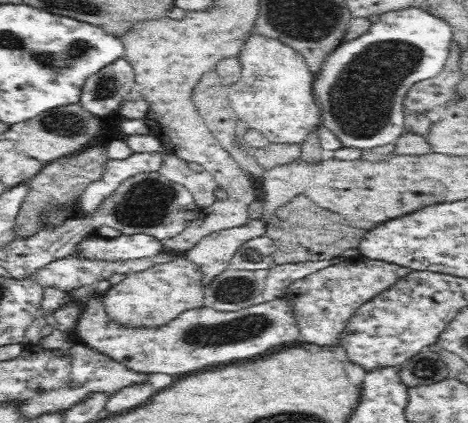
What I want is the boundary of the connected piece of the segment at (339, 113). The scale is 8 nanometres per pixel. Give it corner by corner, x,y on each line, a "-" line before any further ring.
421,6
418,8
405,8
400,11
385,12
372,20
371,25
362,33
358,38
350,40
350,42
340,43
331,53
327,56
322,63
320,72
316,73
313,93
317,99
317,103
321,108
322,122
321,126
327,128
328,131
334,134
335,138
342,143
344,148
352,148
355,150
366,150
376,147
384,147
393,144
395,140
405,132
404,115
403,115
403,98
408,89
415,83
421,80
426,80
436,76
446,62
449,46
451,45
452,31
450,25
445,21
429,12
426,12

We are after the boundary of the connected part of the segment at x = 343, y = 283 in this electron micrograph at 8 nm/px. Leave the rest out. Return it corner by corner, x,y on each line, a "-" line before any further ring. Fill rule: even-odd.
359,254
357,258
342,260
294,280
282,289
280,298
292,309
300,341
318,346
318,349
325,348
337,343
339,332
364,302
410,271
410,268
372,260

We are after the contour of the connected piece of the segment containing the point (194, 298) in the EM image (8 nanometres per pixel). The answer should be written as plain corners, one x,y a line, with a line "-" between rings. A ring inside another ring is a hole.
188,251
165,252
174,257
150,268
128,273
120,283
101,292
105,312
109,313
110,319
134,327
161,325
186,310
204,307
204,270
186,256

